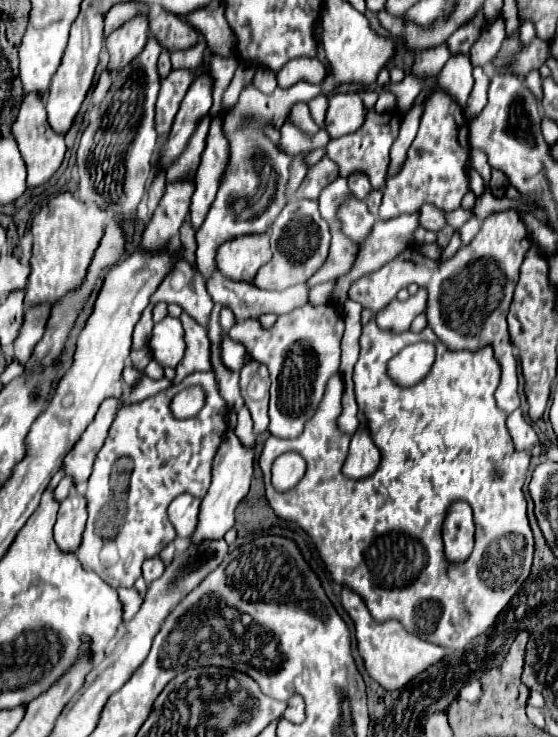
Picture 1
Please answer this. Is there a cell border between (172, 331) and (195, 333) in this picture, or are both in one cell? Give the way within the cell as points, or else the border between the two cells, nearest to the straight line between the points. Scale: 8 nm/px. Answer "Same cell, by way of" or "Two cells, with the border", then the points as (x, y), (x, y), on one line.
Two cells, with the border (176, 369), (176, 367), (179, 365), (179, 362), (181, 362), (181, 360), (183, 359), (186, 350), (184, 328), (180, 317)

